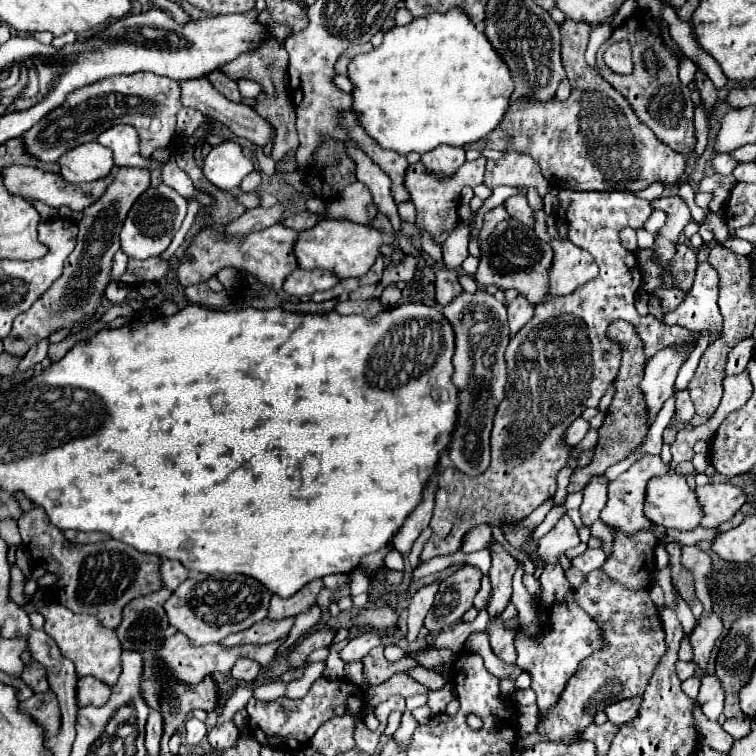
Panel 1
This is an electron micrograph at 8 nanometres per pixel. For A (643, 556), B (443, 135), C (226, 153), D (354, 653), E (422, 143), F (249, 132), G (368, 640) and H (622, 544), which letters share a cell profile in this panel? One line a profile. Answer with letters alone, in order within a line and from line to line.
A H
B E
C
D G
F

